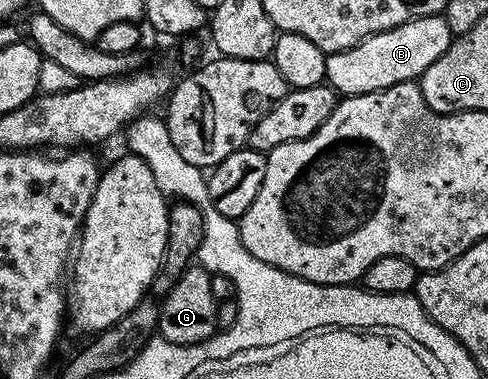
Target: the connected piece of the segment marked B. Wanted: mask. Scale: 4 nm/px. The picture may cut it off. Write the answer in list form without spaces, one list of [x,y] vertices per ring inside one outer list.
[[[445,16],[417,17],[388,31],[374,33],[356,42],[351,49],[336,51],[326,58],[325,84],[342,97],[375,93],[396,83],[417,81],[444,51],[448,51],[452,34]]]

